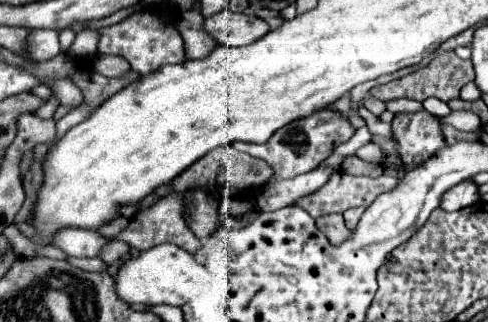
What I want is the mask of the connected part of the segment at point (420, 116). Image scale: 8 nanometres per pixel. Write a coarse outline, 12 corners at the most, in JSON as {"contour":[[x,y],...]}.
{"contour":[[425,109],[399,113],[391,139],[405,171],[443,145],[437,117]]}

